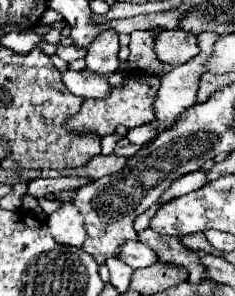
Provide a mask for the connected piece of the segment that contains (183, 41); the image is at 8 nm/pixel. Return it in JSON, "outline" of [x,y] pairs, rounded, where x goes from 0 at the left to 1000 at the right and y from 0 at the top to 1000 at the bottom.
{"outline":[[[694,101],[660,128],[668,196],[728,220],[770,220],[813,203],[847,179],[838,125],[796,115],[787,101],[711,108]]]}

